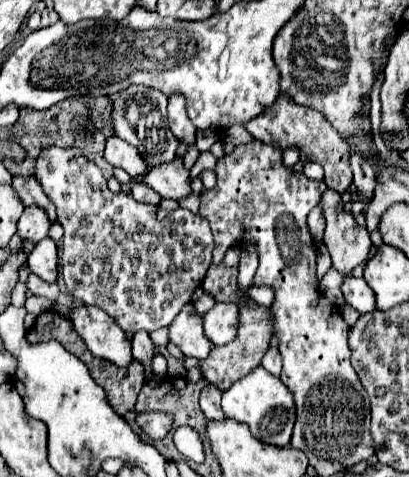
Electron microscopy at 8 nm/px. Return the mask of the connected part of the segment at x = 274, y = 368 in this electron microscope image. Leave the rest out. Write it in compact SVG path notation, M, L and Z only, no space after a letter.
M273 347L273 349L269 349L267 353L265 353L265 357L263 357L263 363L261 363L271 375L275 375L275 377L279 377L281 375L281 353Z

